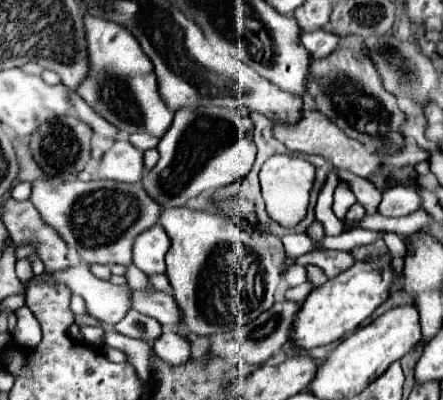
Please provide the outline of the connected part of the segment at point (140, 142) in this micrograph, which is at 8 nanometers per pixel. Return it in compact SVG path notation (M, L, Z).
M143 132L143 134L129 134L129 142L135 146L135 148L139 148L139 150L149 150L149 148L155 148L157 144L159 144L159 140L155 138L155 136L149 136L147 132Z

